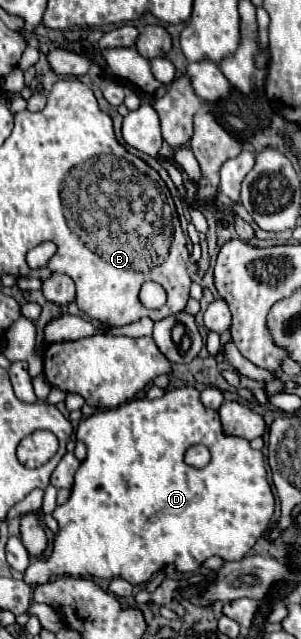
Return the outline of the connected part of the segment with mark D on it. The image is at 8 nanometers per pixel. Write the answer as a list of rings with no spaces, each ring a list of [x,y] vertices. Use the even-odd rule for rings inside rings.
[[[181,387],[181,389],[173,389],[167,391],[163,397],[159,399],[133,399],[127,401],[123,405],[119,405],[117,409],[101,409],[95,411],[93,415],[85,417],[79,427],[77,427],[77,441],[83,441],[87,447],[87,457],[81,461],[81,467],[75,473],[75,483],[71,489],[69,499],[55,507],[53,517],[59,523],[59,533],[55,535],[55,543],[53,543],[53,555],[47,561],[33,561],[27,571],[23,573],[23,581],[31,587],[37,587],[41,583],[47,583],[51,575],[73,575],[73,577],[99,577],[99,579],[113,579],[113,577],[123,577],[125,581],[129,581],[131,585],[143,585],[147,583],[161,567],[165,565],[175,565],[175,569],[179,573],[193,573],[197,571],[205,559],[219,555],[225,561],[237,561],[243,559],[247,555],[247,551],[257,543],[257,539],[267,531],[273,509],[275,509],[275,499],[271,497],[271,485],[267,481],[267,471],[265,471],[265,463],[263,463],[263,453],[251,449],[249,441],[243,437],[235,437],[235,435],[227,435],[223,425],[221,425],[221,417],[215,409],[209,409],[203,405],[201,393],[195,387]],[[193,445],[205,445],[211,451],[211,461],[201,467],[195,469],[191,465],[187,465],[183,461],[183,455],[187,453],[189,447]]]

